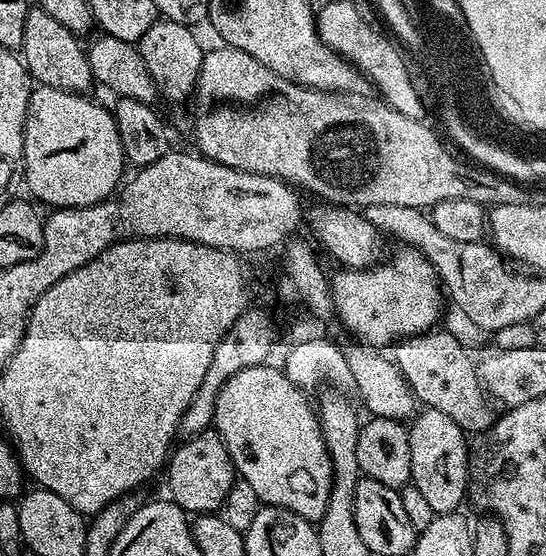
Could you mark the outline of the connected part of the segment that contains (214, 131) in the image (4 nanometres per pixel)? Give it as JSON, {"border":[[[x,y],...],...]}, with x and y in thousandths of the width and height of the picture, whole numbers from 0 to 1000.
{"border":[[[401,83],[386,94],[375,92],[374,110],[366,121],[366,131],[359,142],[359,162],[355,182],[359,180],[359,259],[368,281],[381,288],[390,288],[401,295],[412,295],[423,302],[434,302],[445,309],[471,309],[482,317],[500,317],[518,324],[522,331],[540,333],[544,340],[559,338],[564,345],[573,345],[579,353],[601,360],[603,369],[647,378],[665,378],[687,367],[720,367],[722,371],[751,371],[771,378],[789,376],[791,369],[802,363],[817,363],[824,356],[861,356],[861,363],[875,363],[888,371],[907,371],[912,367],[951,367],[962,358],[960,345],[951,329],[929,320],[914,309],[901,308],[899,302],[874,299],[864,291],[848,295],[842,288],[833,288],[824,275],[813,268],[813,259],[782,230],[775,214],[744,212],[744,205],[729,205],[716,191],[705,187],[701,178],[681,173],[658,173],[652,165],[623,165],[630,162],[588,162],[579,155],[560,151],[540,151],[480,119],[473,104],[458,104],[434,86]]]}

